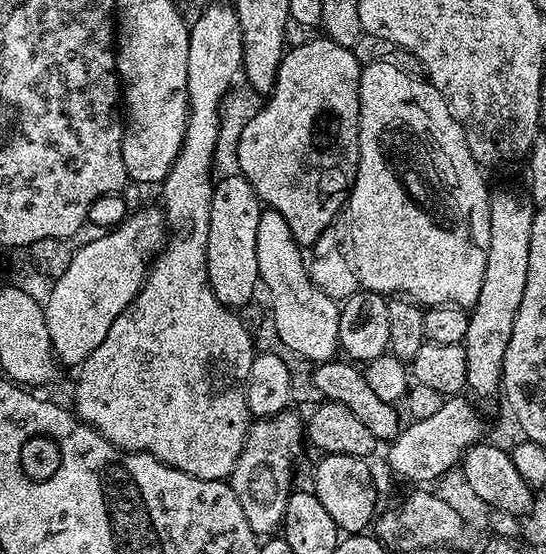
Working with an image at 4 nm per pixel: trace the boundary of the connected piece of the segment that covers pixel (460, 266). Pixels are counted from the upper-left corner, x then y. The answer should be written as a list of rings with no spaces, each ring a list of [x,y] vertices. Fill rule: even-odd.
[[[390,62],[384,63],[368,63],[362,68],[362,76],[360,77],[360,117],[358,118],[358,172],[354,178],[354,185],[350,189],[348,196],[348,211],[350,207],[350,216],[348,222],[350,224],[350,236],[352,237],[352,245],[354,246],[354,268],[358,270],[358,282],[367,292],[380,295],[383,297],[405,297],[423,308],[427,307],[460,307],[469,309],[473,307],[476,297],[480,297],[480,285],[484,285],[484,265],[488,265],[488,241],[490,240],[490,197],[491,188],[486,188],[486,179],[483,168],[478,166],[477,161],[472,157],[472,153],[468,149],[468,141],[466,140],[466,130],[462,128],[462,124],[458,122],[458,118],[450,112],[450,106],[444,101],[444,97],[438,92],[432,84],[425,78],[418,75],[409,75],[400,69],[396,69],[396,65]]]

